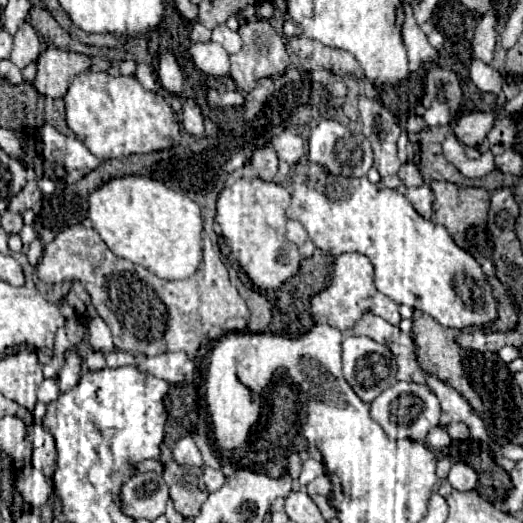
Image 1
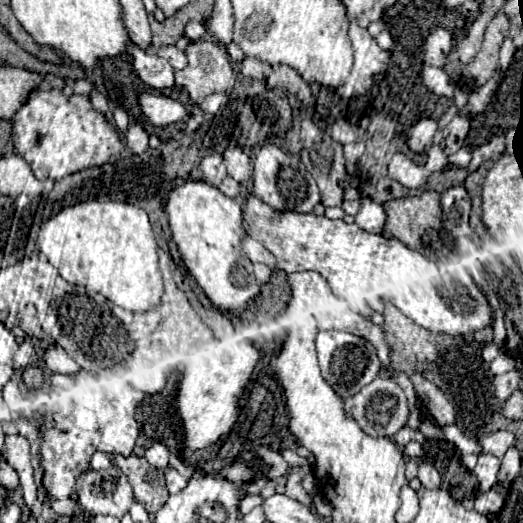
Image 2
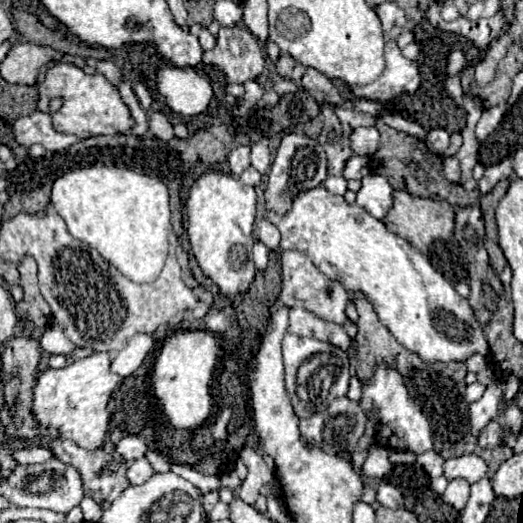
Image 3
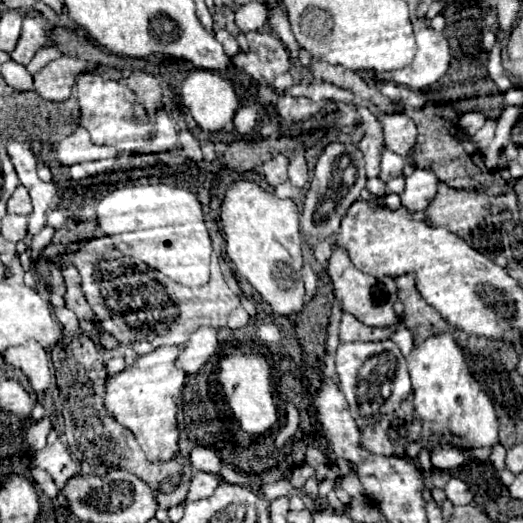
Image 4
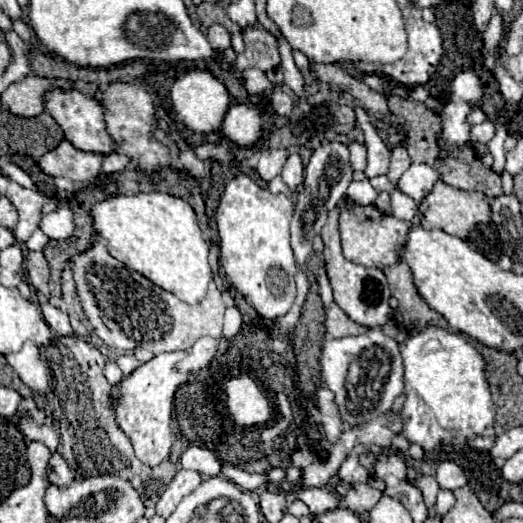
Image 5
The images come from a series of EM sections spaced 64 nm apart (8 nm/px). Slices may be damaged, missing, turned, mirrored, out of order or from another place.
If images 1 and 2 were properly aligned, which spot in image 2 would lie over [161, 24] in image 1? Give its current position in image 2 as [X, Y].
[111, 40]

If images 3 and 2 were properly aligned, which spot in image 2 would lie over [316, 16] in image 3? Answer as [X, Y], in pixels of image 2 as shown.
[280, 14]

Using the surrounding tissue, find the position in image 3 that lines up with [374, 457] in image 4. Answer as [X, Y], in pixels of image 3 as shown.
[305, 459]

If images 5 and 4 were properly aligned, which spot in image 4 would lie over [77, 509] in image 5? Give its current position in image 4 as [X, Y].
[77, 499]

